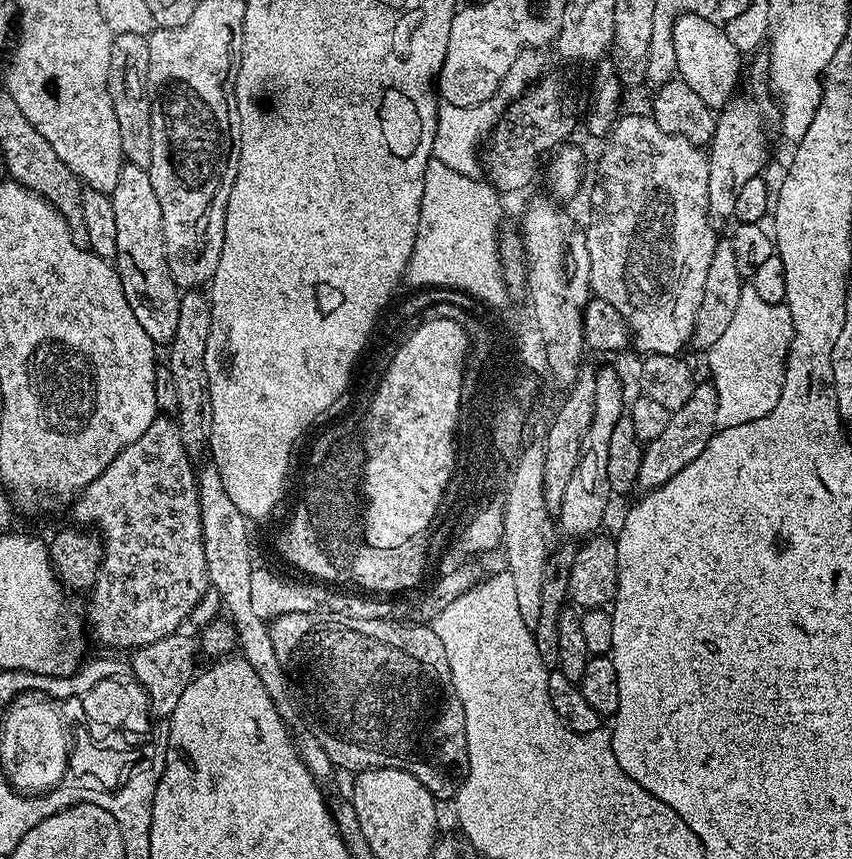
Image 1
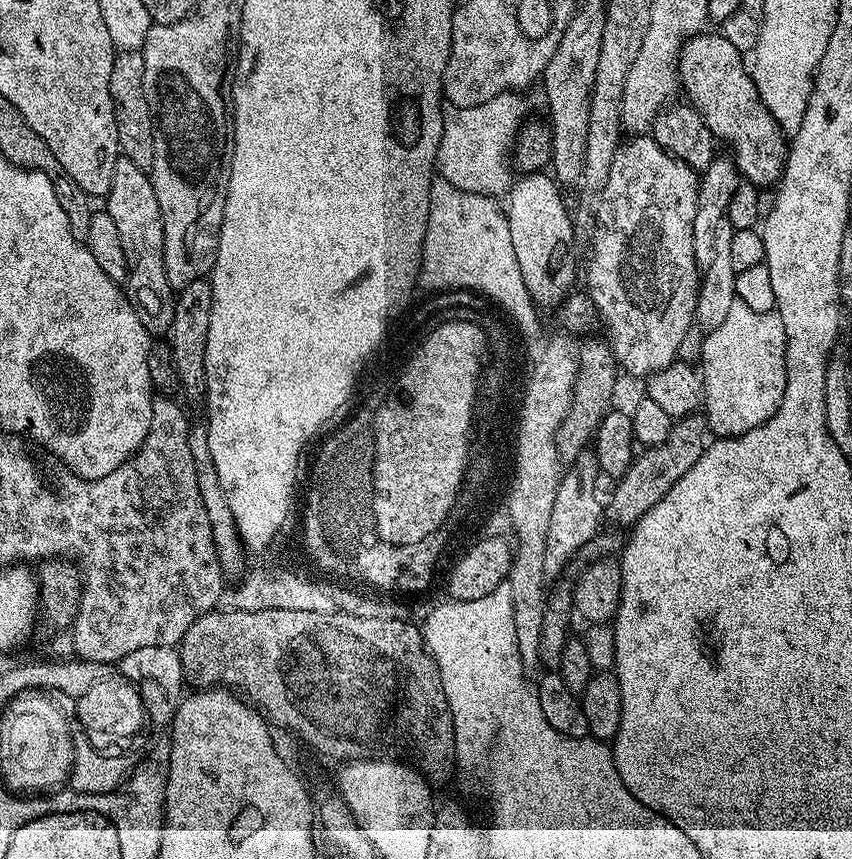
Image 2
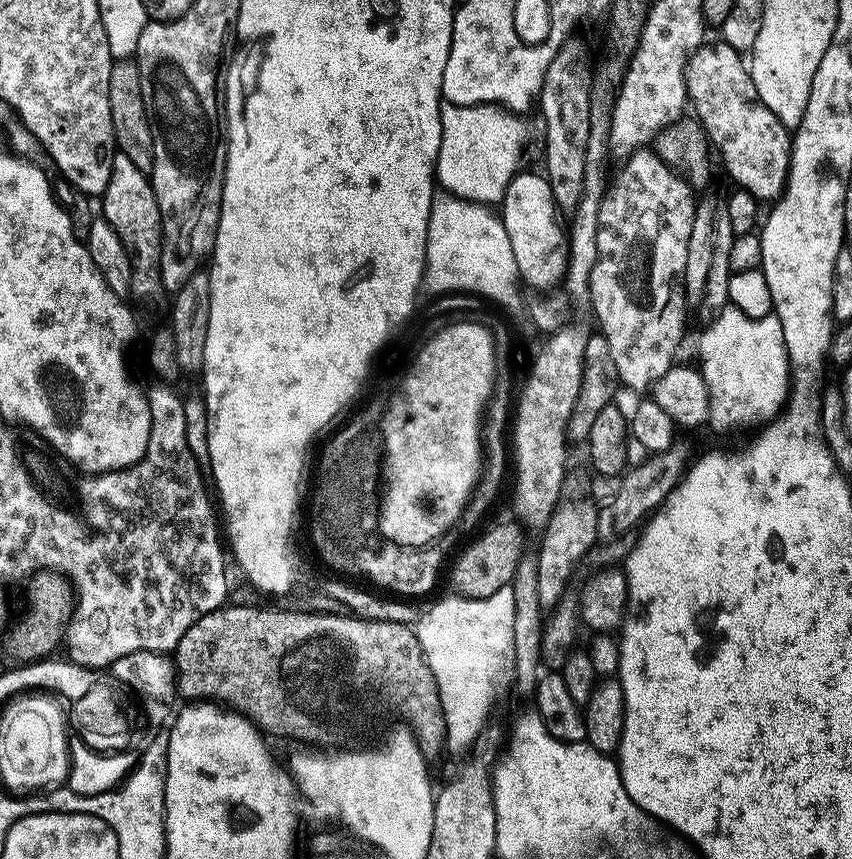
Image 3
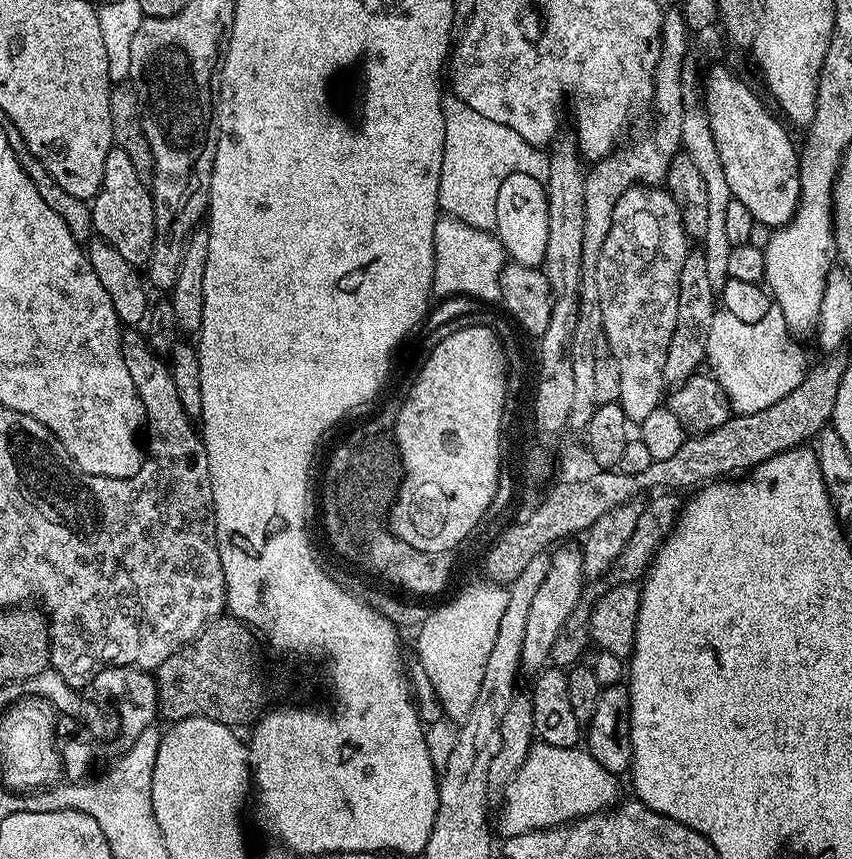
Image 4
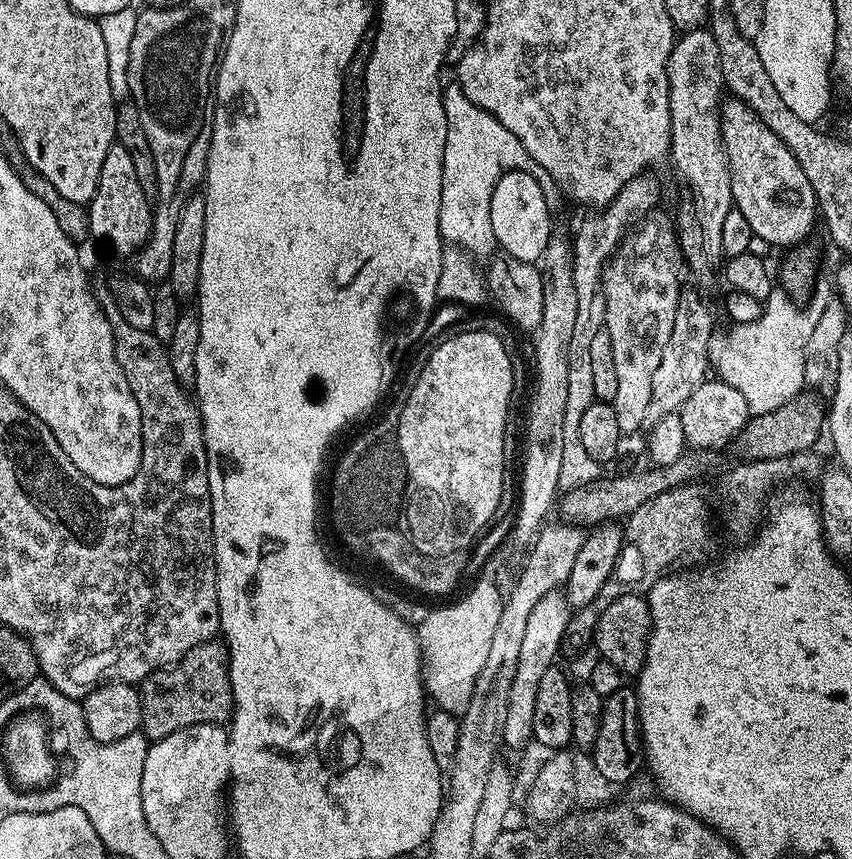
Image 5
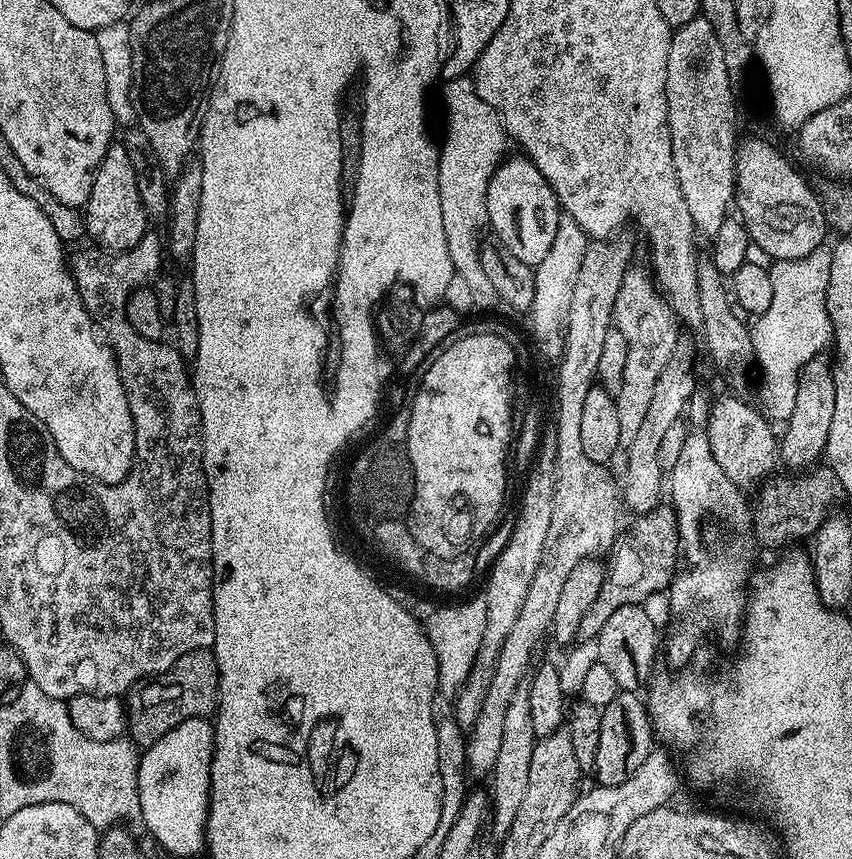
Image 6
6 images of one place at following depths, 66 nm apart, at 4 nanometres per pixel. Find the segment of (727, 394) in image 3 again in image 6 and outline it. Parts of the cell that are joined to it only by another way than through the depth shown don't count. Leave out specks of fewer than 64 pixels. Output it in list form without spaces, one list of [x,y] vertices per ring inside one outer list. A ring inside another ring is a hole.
[[[821,246],[801,260],[778,260],[768,268],[770,283],[774,285],[774,302],[766,314],[755,317],[751,325],[752,345],[756,355],[755,367],[760,372],[760,400],[762,412],[769,421],[786,422],[794,411],[800,371],[816,355],[823,353],[832,336],[831,318],[827,310],[827,284],[830,282],[832,248]]]

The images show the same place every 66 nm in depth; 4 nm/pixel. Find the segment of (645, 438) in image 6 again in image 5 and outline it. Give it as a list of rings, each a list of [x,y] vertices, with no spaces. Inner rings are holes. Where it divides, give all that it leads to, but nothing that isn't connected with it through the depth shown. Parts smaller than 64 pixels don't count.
[[[685,287],[681,291],[678,310],[674,310],[674,330],[670,330],[670,342],[666,342],[666,350],[662,350],[662,362],[658,362],[650,385],[650,406],[646,406],[646,421],[649,425],[679,413],[686,398],[690,398],[690,394],[698,390],[698,386],[704,383],[710,372],[708,351],[714,331],[712,312],[708,309],[707,302],[699,296],[701,293],[695,287],[692,288]]]

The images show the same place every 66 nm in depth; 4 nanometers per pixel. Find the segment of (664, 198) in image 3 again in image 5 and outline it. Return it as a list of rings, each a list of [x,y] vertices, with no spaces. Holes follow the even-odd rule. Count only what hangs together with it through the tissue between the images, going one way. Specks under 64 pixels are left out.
[[[648,220],[636,233],[633,231],[630,238],[621,240],[619,248],[616,249],[615,256],[608,262],[608,267],[604,270],[604,297],[606,298],[606,318],[604,319],[605,329],[610,334],[612,345],[614,346],[614,367],[618,377],[618,391],[611,400],[611,406],[614,414],[618,417],[618,430],[621,434],[636,432],[640,427],[643,429],[646,424],[646,406],[650,406],[650,385],[654,379],[658,362],[662,362],[662,350],[666,350],[666,342],[670,342],[670,330],[674,330],[674,310],[678,310],[678,298],[682,291],[680,284],[680,268],[682,272],[682,257],[677,243],[676,234],[671,223],[664,220]]]

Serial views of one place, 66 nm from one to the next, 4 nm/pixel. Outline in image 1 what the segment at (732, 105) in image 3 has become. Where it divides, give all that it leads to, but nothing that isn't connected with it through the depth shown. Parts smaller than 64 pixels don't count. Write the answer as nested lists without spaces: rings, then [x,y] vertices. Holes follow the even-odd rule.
[[[698,14],[679,16],[674,22],[672,37],[674,38],[674,58],[679,79],[684,80],[686,86],[690,86],[690,90],[694,90],[694,94],[698,94],[698,98],[702,98],[702,102],[706,102],[708,108],[713,110],[723,108],[732,99],[741,83],[740,60],[742,60],[742,53],[734,46],[734,42],[730,42],[723,27],[715,19],[707,16]]]

